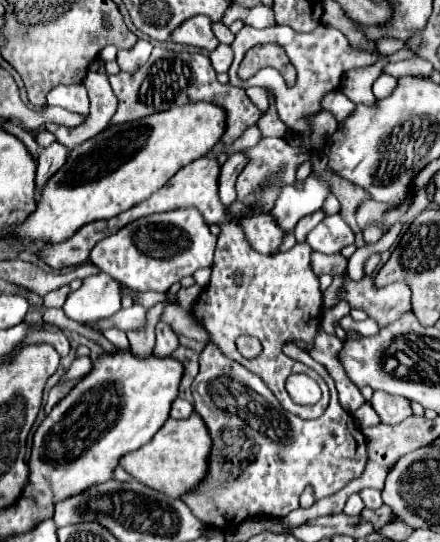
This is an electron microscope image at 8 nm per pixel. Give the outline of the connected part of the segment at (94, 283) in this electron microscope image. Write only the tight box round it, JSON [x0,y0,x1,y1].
[64,272,120,324]

